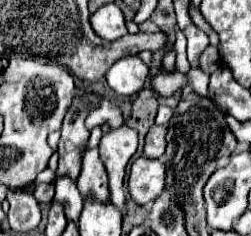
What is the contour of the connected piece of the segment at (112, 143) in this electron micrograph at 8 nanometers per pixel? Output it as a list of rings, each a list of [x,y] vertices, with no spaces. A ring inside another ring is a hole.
[[[127,125],[107,131],[99,143],[99,155],[109,175],[111,203],[115,203],[121,211],[125,207],[125,191],[123,191],[125,167],[135,151],[137,151],[137,131]]]

